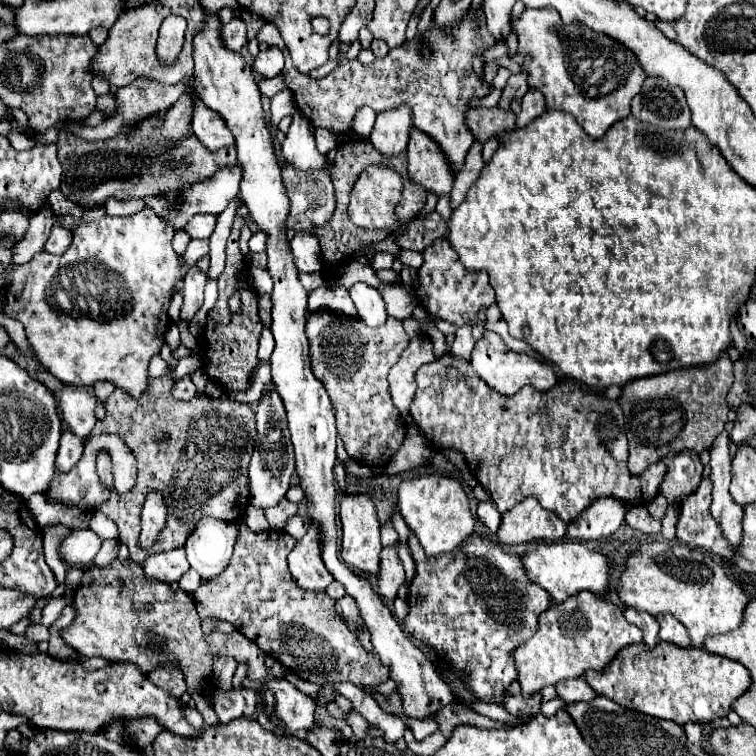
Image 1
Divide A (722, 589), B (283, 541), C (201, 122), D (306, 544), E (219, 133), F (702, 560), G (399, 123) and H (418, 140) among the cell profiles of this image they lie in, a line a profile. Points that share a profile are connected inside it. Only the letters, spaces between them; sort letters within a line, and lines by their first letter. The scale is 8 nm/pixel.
A F
B
C E
D
G
H

